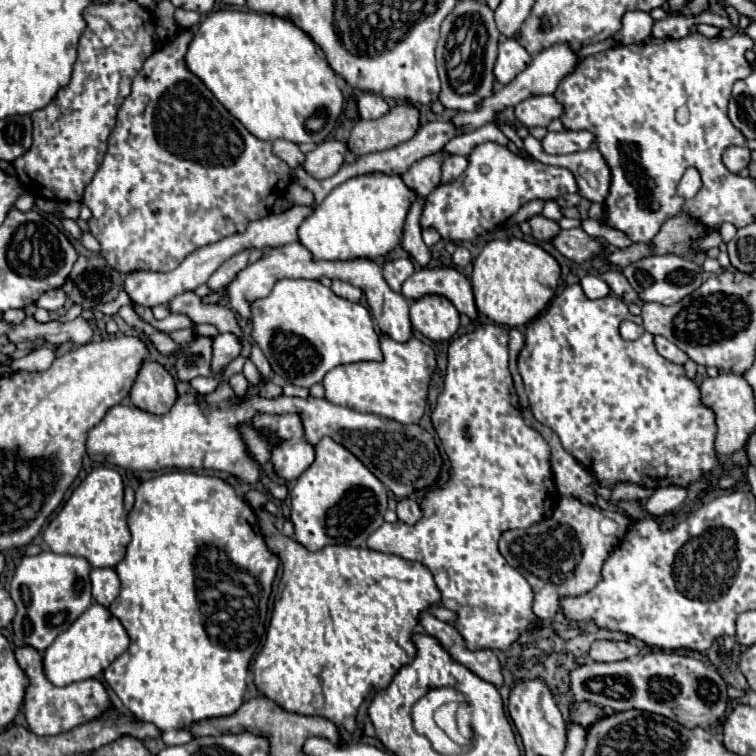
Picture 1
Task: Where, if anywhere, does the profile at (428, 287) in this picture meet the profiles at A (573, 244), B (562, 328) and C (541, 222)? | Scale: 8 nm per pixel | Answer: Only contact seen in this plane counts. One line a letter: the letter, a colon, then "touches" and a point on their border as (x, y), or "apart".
A: apart
B: apart
C: apart

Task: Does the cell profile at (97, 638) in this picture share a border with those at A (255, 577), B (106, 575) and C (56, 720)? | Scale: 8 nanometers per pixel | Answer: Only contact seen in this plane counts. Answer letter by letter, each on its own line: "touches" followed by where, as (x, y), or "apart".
A: touches (127, 636)
B: touches (100, 604)
C: touches (56, 684)

